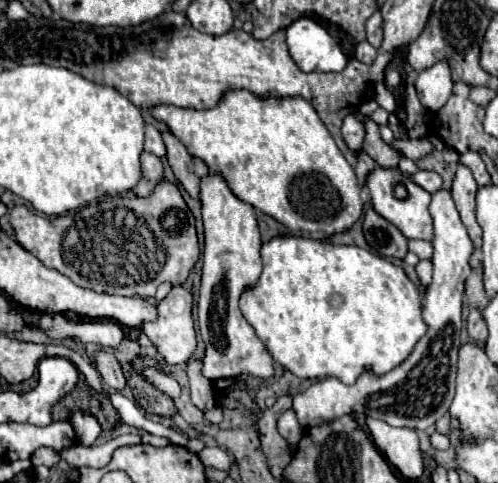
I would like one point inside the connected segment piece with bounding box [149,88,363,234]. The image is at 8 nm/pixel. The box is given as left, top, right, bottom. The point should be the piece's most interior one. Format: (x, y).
(264, 147)

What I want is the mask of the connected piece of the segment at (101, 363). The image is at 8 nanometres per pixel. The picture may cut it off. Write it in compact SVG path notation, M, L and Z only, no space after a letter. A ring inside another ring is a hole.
M97 350L95 356L95 368L99 370L101 378L105 384L109 384L115 390L123 390L125 388L125 376L121 372L121 364L115 358L113 352L105 352L105 350Z

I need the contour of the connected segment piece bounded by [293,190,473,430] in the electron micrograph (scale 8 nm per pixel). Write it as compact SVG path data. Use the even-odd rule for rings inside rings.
M439 190L431 198L429 212L433 216L433 282L427 288L423 320L427 322L427 334L417 342L411 356L383 376L361 374L353 386L345 386L337 378L323 378L309 386L305 392L293 396L293 410L303 428L313 428L343 414L367 414L385 420L391 426L405 426L425 430L433 426L451 406L455 396L455 368L461 334L461 302L465 292L465 280L471 274L469 258L473 244L465 224L459 218L451 192ZM425 352L425 356L423 356ZM425 358L425 368L423 368ZM441 394L441 402L439 402Z

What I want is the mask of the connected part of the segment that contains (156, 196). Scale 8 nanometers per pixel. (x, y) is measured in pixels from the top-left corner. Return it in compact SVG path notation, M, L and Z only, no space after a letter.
M167 180L159 182L149 198L121 198L109 196L97 204L85 206L69 216L57 216L53 220L35 214L27 206L13 206L9 212L9 222L15 232L15 240L33 256L37 256L47 268L59 270L69 280L81 288L103 294L119 296L141 296L153 298L161 282L171 282L175 286L183 284L189 276L189 270L201 256L195 218L187 208L179 188Z

